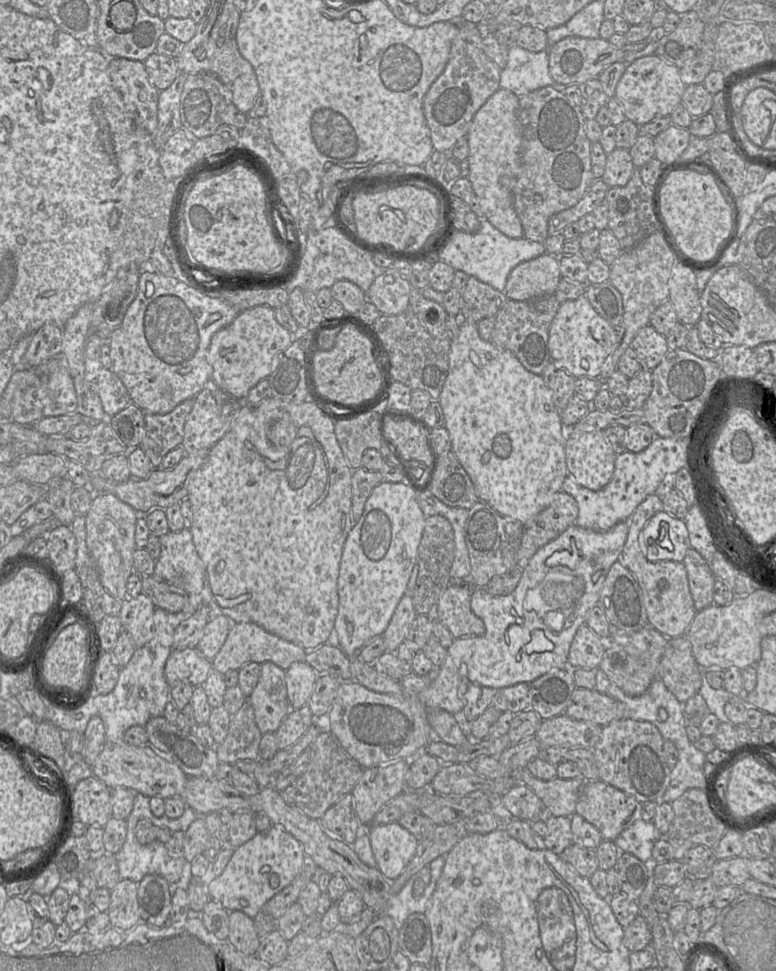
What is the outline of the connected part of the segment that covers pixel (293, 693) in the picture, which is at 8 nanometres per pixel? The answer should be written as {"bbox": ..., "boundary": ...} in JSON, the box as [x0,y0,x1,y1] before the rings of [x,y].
{"bbox":[285,661,318,709],"boundary":[[[306,661],[294,662],[285,670],[287,697],[292,709],[308,704],[318,673]]]}

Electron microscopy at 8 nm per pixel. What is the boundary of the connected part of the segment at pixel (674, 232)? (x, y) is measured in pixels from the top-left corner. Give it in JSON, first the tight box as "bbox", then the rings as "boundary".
{"bbox":[660,170,733,262],"boundary":[[[691,170],[673,171],[660,191],[661,216],[676,245],[689,257],[705,262],[714,259],[733,230],[733,211],[717,180]]]}

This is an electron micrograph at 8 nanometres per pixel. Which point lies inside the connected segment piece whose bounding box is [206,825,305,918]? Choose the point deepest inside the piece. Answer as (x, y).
(261, 867)

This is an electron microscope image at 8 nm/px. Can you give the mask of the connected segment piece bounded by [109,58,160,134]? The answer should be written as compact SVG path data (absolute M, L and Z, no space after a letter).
M110 58L109 76L128 109L136 112L141 125L154 134L158 126L160 91L150 82L144 62L126 58Z

